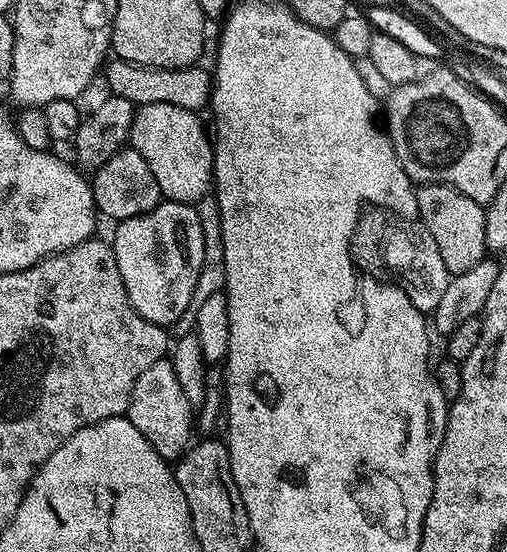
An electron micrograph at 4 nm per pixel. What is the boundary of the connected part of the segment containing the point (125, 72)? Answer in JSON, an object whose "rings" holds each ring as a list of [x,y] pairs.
{"rings":[[[113,58],[104,67],[103,80],[112,95],[127,98],[134,106],[167,102],[181,109],[201,112],[210,105],[213,91],[212,73],[206,67],[201,67],[197,64],[183,68],[143,67]]]}

